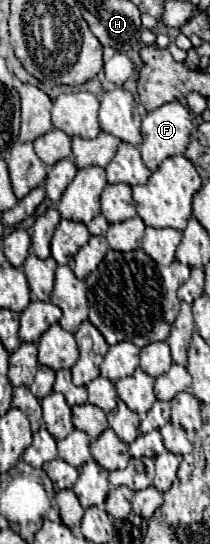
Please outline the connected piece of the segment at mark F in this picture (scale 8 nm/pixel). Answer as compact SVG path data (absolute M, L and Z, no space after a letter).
M179 101L165 103L165 105L161 105L159 109L147 113L147 115L143 117L143 125L141 125L143 143L141 143L141 147L139 147L141 157L143 157L143 163L145 163L151 171L155 171L167 157L183 155L185 149L187 149L187 145L189 145L191 129L193 129L191 113L189 113L189 109L183 107Z

